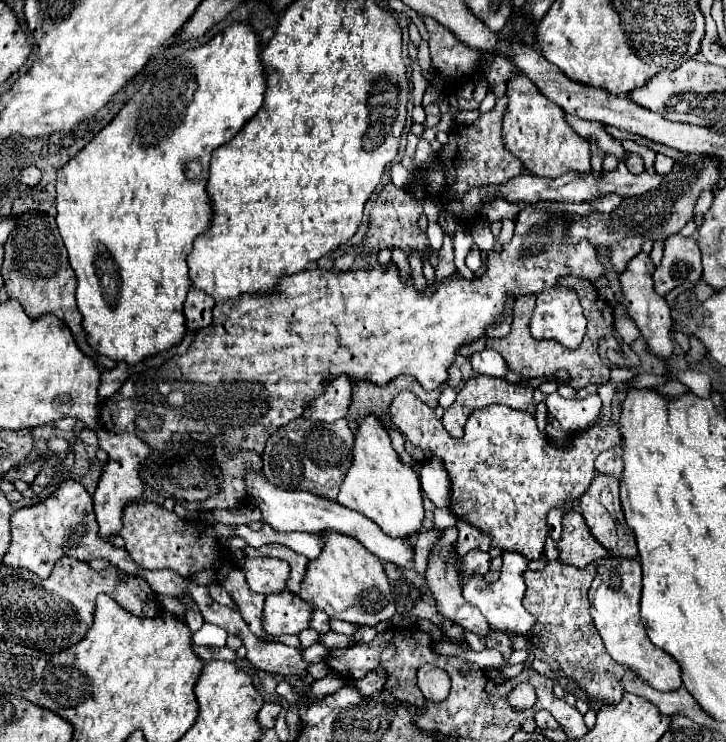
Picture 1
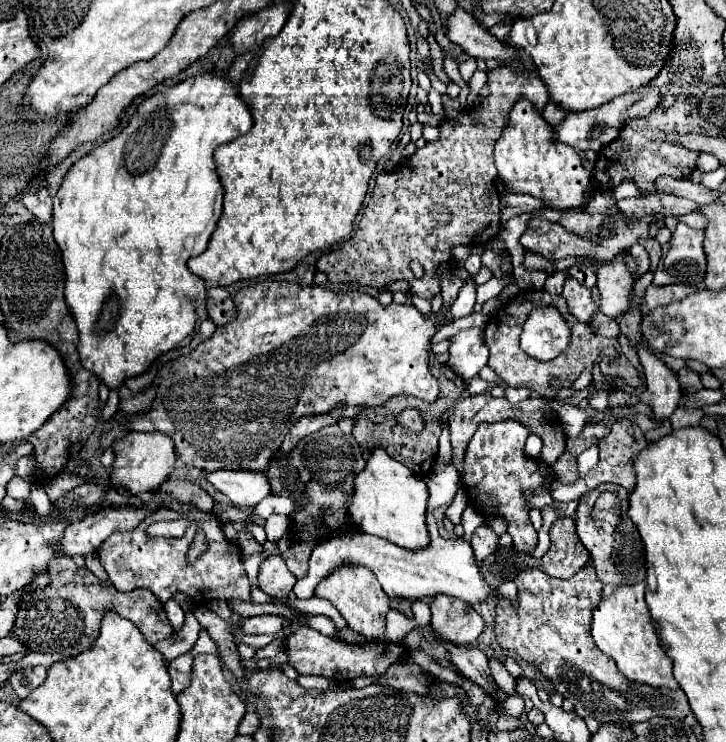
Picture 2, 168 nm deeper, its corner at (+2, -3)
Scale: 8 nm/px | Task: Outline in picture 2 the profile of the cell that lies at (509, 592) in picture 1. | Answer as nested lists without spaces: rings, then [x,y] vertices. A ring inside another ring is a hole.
[[[432,514],[426,516],[426,526],[430,532],[430,544],[420,548],[420,550],[406,550],[400,548],[384,538],[378,536],[368,536],[364,532],[342,532],[334,538],[322,540],[320,544],[316,544],[312,548],[310,554],[310,570],[308,576],[298,580],[294,586],[294,594],[296,598],[312,598],[314,588],[318,586],[318,582],[330,574],[336,566],[342,564],[362,564],[366,568],[370,568],[378,582],[382,584],[384,592],[390,598],[424,598],[424,596],[434,596],[438,592],[448,594],[448,596],[456,596],[460,600],[464,600],[466,604],[478,604],[478,602],[486,602],[488,598],[494,600],[508,600],[512,604],[516,604],[518,600],[518,590],[514,582],[504,582],[500,588],[490,588],[484,578],[480,576],[478,564],[472,556],[472,546],[470,540],[466,538],[456,538],[456,540],[446,540],[438,534],[436,528],[436,520]]]

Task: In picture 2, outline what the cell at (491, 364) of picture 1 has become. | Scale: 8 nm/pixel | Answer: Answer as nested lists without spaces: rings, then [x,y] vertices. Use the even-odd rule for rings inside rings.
[[[462,330],[450,338],[450,360],[448,366],[466,382],[476,378],[480,370],[488,364],[488,348],[484,346],[482,330]]]

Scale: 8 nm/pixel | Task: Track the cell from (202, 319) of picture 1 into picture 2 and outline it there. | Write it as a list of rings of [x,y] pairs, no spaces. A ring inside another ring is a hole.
[[[220,286],[208,288],[206,310],[208,310],[208,318],[216,326],[224,326],[224,324],[232,322],[232,318],[236,318],[236,310],[232,310],[230,292],[224,290],[224,288],[220,288]]]

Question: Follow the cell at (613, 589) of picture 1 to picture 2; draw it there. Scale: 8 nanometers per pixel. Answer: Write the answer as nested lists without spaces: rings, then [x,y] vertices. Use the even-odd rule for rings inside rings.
[[[638,582],[632,586],[616,586],[606,592],[592,614],[592,638],[596,646],[618,664],[618,670],[628,680],[636,680],[654,688],[664,686],[676,690],[678,682],[672,676],[672,660],[662,652],[658,644],[658,636],[644,602],[644,588],[646,584]]]

